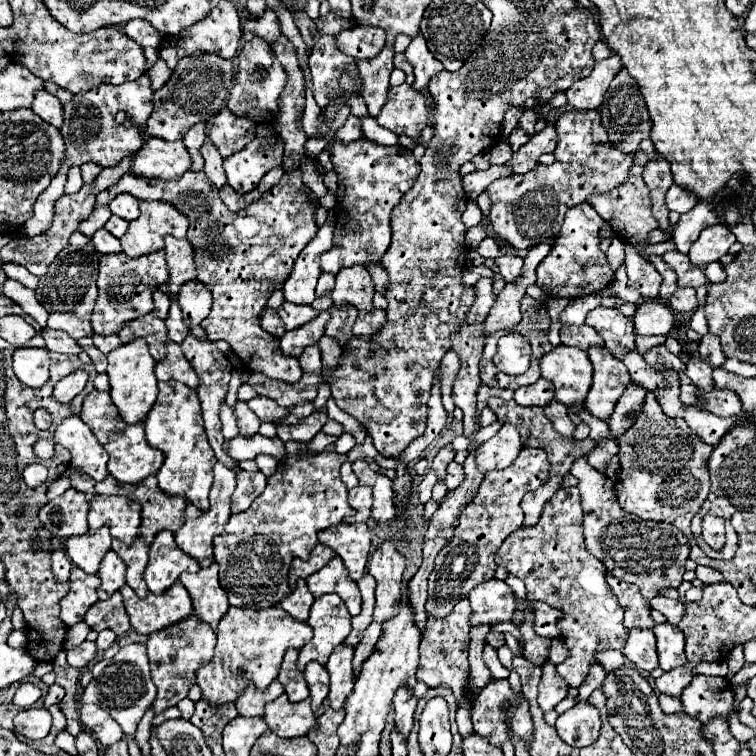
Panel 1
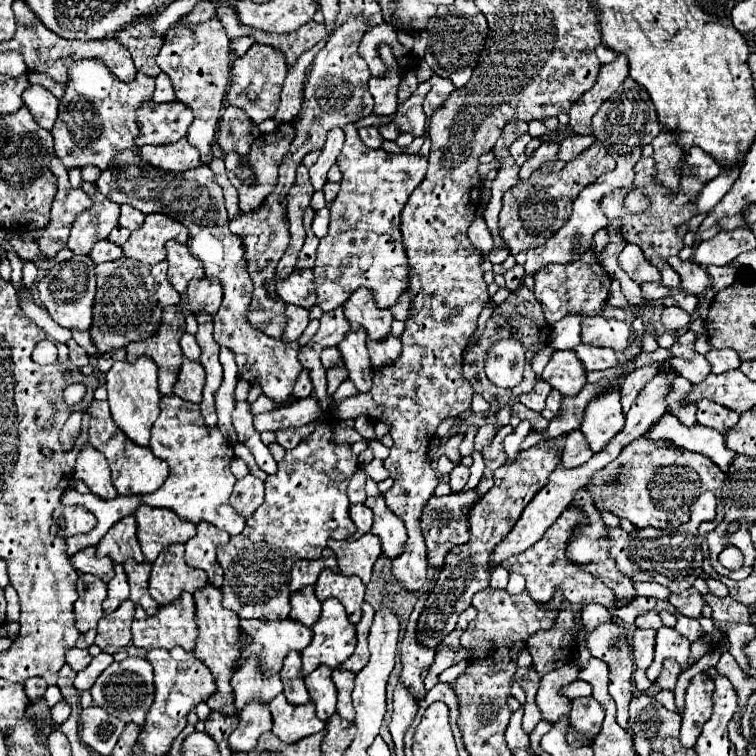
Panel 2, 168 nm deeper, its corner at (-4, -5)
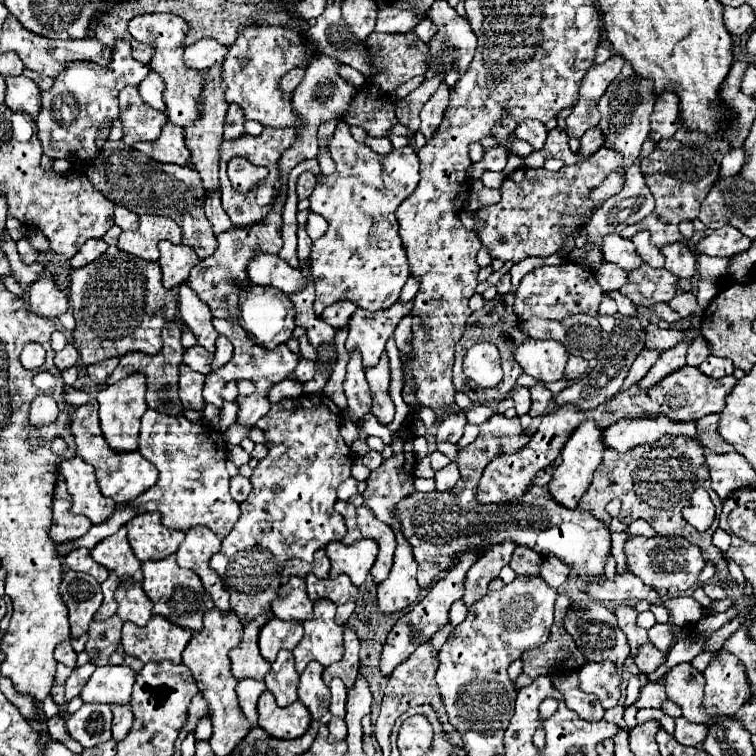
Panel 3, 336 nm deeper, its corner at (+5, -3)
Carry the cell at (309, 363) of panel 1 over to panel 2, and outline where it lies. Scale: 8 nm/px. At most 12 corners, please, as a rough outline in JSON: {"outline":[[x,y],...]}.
{"outline":[[307,371],[301,373],[293,387],[293,397],[303,399],[313,391]]}

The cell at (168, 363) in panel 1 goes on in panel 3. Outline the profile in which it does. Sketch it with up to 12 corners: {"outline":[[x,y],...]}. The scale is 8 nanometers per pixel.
{"outline":[[180,365],[184,409],[204,409],[204,375]]}

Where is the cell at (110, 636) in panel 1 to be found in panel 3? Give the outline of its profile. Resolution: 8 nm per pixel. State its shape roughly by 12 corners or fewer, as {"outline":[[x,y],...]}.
{"outline":[[94,663],[76,667],[66,679],[66,701],[80,695]]}

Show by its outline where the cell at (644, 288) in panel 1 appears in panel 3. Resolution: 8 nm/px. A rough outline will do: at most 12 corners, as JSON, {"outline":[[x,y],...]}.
{"outline":[[620,235],[604,237],[604,259],[624,271],[642,265],[634,243]]}

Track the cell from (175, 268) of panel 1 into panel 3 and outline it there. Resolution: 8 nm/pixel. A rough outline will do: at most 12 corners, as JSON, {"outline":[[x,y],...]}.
{"outline":[[160,241],[162,285],[172,289],[198,263],[192,247]]}

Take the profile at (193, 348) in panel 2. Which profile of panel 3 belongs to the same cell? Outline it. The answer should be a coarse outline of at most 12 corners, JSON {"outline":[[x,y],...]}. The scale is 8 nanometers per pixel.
{"outline":[[204,347],[184,349],[184,363],[206,375],[212,357]]}

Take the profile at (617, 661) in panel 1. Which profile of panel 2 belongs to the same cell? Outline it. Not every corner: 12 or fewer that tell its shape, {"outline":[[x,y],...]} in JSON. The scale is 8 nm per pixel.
{"outline":[[615,621],[587,639],[593,657],[609,665],[617,723],[629,731],[635,695],[627,629]]}

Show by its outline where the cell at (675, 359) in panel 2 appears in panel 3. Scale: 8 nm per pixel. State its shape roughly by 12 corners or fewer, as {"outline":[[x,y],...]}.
{"outline":[[646,327],[646,347],[664,353],[696,331]]}

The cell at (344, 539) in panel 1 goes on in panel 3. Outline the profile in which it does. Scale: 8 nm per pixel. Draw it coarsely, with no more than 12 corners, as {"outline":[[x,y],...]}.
{"outline":[[332,541],[330,577],[346,573],[360,587],[376,561],[378,543]]}

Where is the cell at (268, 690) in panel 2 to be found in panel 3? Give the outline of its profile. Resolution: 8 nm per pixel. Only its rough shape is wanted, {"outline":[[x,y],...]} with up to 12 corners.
{"outline":[[244,625],[240,647],[230,651],[234,679],[264,681],[270,663],[260,657],[258,631]]}

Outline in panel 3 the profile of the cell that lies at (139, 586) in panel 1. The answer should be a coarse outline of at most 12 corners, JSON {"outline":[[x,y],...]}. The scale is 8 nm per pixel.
{"outline":[[128,577],[114,597],[122,621],[144,627],[152,617],[152,601],[142,583]]}

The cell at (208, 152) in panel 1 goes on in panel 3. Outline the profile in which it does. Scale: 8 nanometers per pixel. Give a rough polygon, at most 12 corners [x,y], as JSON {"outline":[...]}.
{"outline":[[220,191],[206,197],[206,217],[216,235],[232,227]]}

